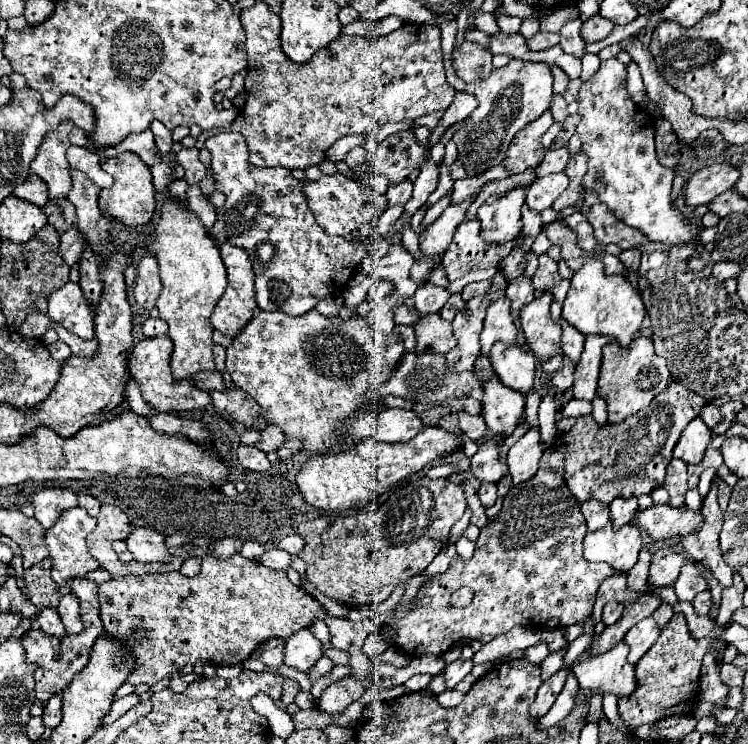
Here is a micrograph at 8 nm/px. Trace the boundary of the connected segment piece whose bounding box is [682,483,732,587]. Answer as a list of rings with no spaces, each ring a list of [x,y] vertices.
[[[712,483],[712,489],[704,497],[704,505],[702,505],[704,525],[696,535],[686,535],[682,539],[682,547],[696,563],[706,565],[708,571],[712,571],[712,575],[718,579],[718,583],[726,587],[732,585],[732,569],[722,559],[722,551],[718,547],[718,533],[722,529],[722,511],[718,507],[716,493],[718,489]]]

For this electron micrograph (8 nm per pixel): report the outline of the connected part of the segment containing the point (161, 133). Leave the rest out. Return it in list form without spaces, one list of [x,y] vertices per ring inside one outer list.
[[[154,121],[154,123],[150,125],[150,131],[154,133],[154,143],[156,143],[158,151],[160,151],[162,155],[170,153],[170,149],[172,149],[172,131],[166,129],[160,121]]]

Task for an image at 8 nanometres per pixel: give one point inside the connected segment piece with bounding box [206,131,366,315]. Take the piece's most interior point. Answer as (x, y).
(266, 213)

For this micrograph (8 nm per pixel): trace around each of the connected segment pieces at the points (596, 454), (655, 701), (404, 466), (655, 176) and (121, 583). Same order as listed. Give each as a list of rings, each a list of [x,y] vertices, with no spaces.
[[[670,383],[646,409],[626,417],[618,425],[602,427],[592,421],[590,415],[580,417],[568,433],[558,435],[552,443],[554,449],[564,453],[564,479],[568,489],[580,503],[588,499],[610,503],[616,497],[640,497],[662,487],[674,445],[678,443],[684,427],[698,417],[704,405],[704,397],[688,391],[680,383]]]
[[[674,613],[666,627],[662,627],[658,641],[650,651],[636,663],[636,691],[628,699],[618,699],[618,709],[622,719],[630,727],[644,723],[654,723],[670,715],[686,715],[692,711],[696,699],[696,687],[700,679],[700,667],[704,655],[716,647],[718,655],[724,651],[726,643],[720,639],[694,639],[688,631],[686,619],[682,613]]]
[[[424,427],[408,443],[382,443],[374,439],[364,439],[340,453],[312,455],[298,473],[298,487],[304,501],[322,511],[360,509],[368,501],[384,495],[394,483],[422,471],[436,459],[452,455],[460,447],[460,435],[440,427]]]
[[[608,59],[602,61],[600,69],[582,83],[582,89],[576,97],[578,101],[578,137],[582,141],[582,151],[588,157],[588,171],[582,179],[582,187],[588,191],[598,193],[600,201],[608,205],[608,209],[616,215],[616,219],[624,221],[630,227],[640,229],[648,239],[660,241],[666,245],[676,245],[676,243],[686,243],[698,235],[698,229],[690,223],[684,221],[684,217],[674,209],[670,191],[672,191],[672,181],[674,181],[674,171],[668,167],[662,167],[658,159],[654,157],[654,117],[640,109],[628,95],[626,87],[626,67],[618,59]]]
[[[240,553],[224,561],[214,555],[206,555],[202,559],[202,571],[192,579],[184,577],[180,571],[150,573],[142,577],[114,577],[112,581],[102,583],[98,593],[104,631],[124,641],[136,655],[136,669],[130,673],[128,681],[134,685],[146,683],[150,687],[160,679],[170,677],[184,665],[194,665],[200,659],[212,665],[240,665],[264,641],[274,637],[288,639],[296,631],[308,629],[316,619],[320,619],[322,611],[320,603],[302,587],[292,585],[284,571],[268,569],[258,561],[244,559]]]

